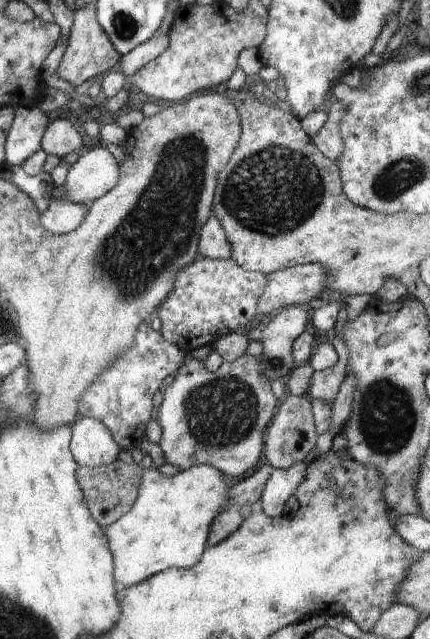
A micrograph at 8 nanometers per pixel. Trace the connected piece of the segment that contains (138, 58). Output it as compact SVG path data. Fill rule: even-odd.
M168 34L152 35L150 40L143 42L133 48L128 54L125 54L117 66L124 76L133 75L137 70L152 62L157 56L168 48L169 38Z

